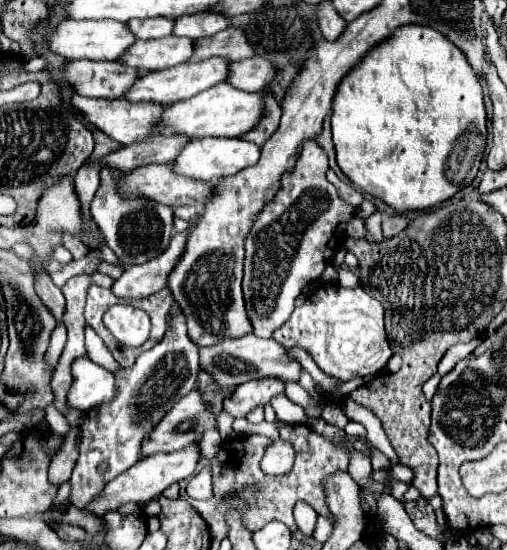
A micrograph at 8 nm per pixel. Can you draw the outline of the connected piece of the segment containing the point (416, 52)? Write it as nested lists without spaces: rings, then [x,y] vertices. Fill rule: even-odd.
[[[421,24],[399,26],[391,38],[373,46],[373,50],[343,76],[333,96],[331,126],[337,164],[343,174],[357,190],[387,202],[399,214],[437,206],[469,186],[479,172],[487,146],[487,110],[479,76],[455,44],[439,30]]]

